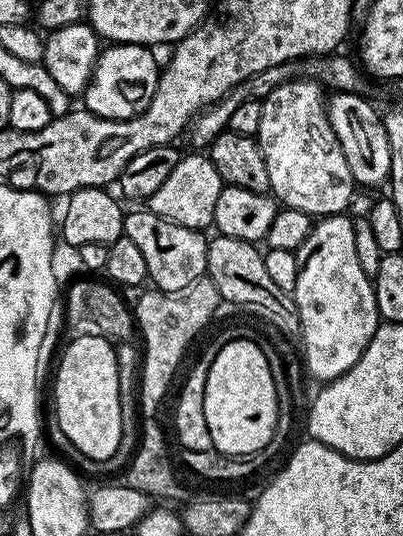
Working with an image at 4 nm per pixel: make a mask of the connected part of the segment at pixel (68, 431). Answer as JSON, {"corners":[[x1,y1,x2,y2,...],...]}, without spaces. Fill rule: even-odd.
{"corners":[[90,335,70,340,57,363,57,380,53,383,57,427,79,454,101,463,123,447,117,347,110,340]]}

